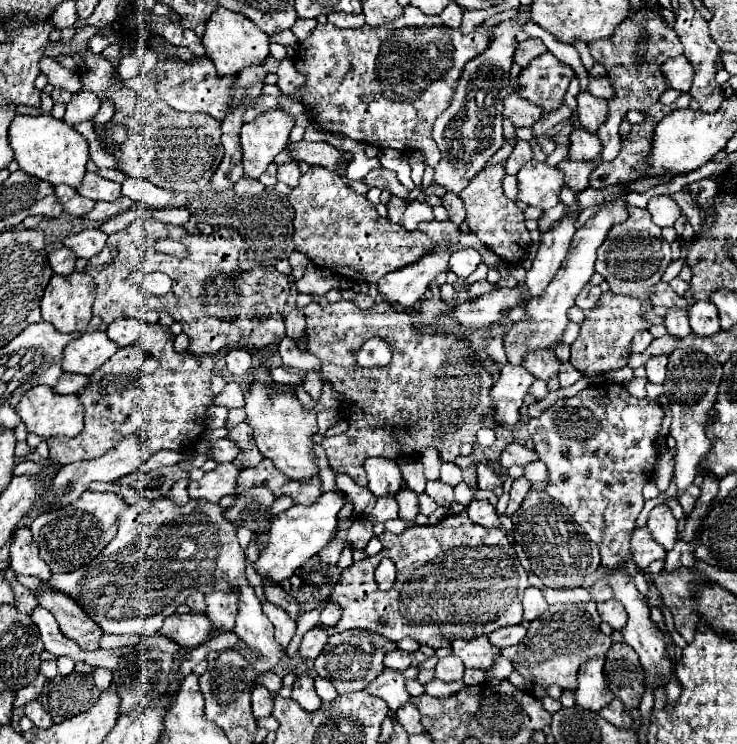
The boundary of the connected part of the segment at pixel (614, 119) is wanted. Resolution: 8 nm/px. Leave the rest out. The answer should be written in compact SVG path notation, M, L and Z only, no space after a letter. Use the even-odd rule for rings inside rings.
M641 10L641 20L635 20L633 16L623 20L623 24L619 24L619 28L615 28L615 32L611 34L611 38L603 38L595 44L587 44L591 56L595 58L595 62L601 62L603 66L607 66L607 76L613 84L615 96L609 100L609 112L607 112L607 120L599 126L597 130L597 138L603 144L603 160L613 160L619 150L619 126L625 120L625 114L629 110L637 110L637 112L645 112L647 108L651 108L651 104L655 104L659 100L659 96L667 90L667 80L663 80L663 62L669 58L667 54L683 54L679 36L675 34L675 30L665 24L661 12L655 10ZM645 46L645 56L637 56L637 50Z

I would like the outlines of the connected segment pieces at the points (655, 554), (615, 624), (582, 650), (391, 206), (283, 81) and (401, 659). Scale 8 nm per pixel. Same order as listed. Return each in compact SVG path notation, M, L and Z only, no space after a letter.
M639 528L631 536L631 560L645 570L653 560L665 560L665 548L649 538L647 528Z
M607 600L607 602L597 602L597 612L607 622L613 630L621 630L623 624L627 622L627 612L617 600Z
M563 606L559 610L547 610L543 616L535 618L527 628L527 636L519 644L503 648L501 654L533 686L549 688L557 684L563 690L575 690L579 666L589 658L607 654L611 644L611 636L605 636L589 616L581 614L581 610Z
M393 196L387 204L389 210L389 220L401 224L407 230L417 230L421 222L431 222L435 220L431 206L421 204L421 202L413 202L413 204L405 204L401 198Z
M285 56L277 68L277 86L283 90L283 94L287 96L293 96L295 88L299 88L303 84L303 74L299 74L293 66L293 58L291 56Z
M395 648L395 650L385 654L385 666L393 668L393 670L405 670L405 668L411 666L411 658L409 658L407 652Z

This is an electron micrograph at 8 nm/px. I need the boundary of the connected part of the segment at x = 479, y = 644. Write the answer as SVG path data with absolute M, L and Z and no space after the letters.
M479 636L473 640L453 640L451 650L455 656L459 656L465 664L465 668L481 668L487 670L495 654L499 654L499 648L493 648L487 640L487 636Z

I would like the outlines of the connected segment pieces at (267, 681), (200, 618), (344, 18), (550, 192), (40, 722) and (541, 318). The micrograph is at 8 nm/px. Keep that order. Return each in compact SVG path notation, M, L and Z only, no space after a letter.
M273 672L273 674L267 674L267 676L263 676L263 678L259 680L259 684L267 686L269 692L271 692L271 696L275 698L277 692L279 692L279 688L281 688L281 676L277 676L275 672Z
M171 614L167 616L161 634L173 638L183 648L199 646L211 640L211 620L203 614Z
M335 12L327 16L331 24L339 26L339 28L361 28L365 24L365 16L363 14L345 14L345 12Z
M527 162L519 174L517 200L527 206L549 210L559 202L559 190L563 186L563 174L557 168L549 168L541 162Z
M35 700L35 702L29 702L27 706L25 706L25 716L37 726L37 728L49 728L49 726L53 726L53 720L51 720L51 716L43 710L43 706Z
M617 198L615 202L605 202L603 208L597 212L597 216L591 218L585 224L585 228L581 228L581 230L575 232L575 238L571 242L571 248L567 252L567 258L561 264L559 272L553 276L553 280L547 286L547 290L539 298L535 298L535 300L531 300L527 304L525 316L529 320L513 322L509 326L509 330L505 332L505 336L503 336L503 348L505 348L509 364L519 366L519 364L523 364L523 356L527 352L533 352L537 348L553 348L555 344L561 342L563 332L565 332L565 328L569 324L567 312L569 312L569 308L575 306L577 294L583 290L583 286L591 280L591 276L595 272L593 266L595 266L595 260L597 260L597 248L603 244L603 240L605 240L607 232L611 230L611 226L617 224L619 220L627 218L625 208L627 208L627 204L621 198Z

